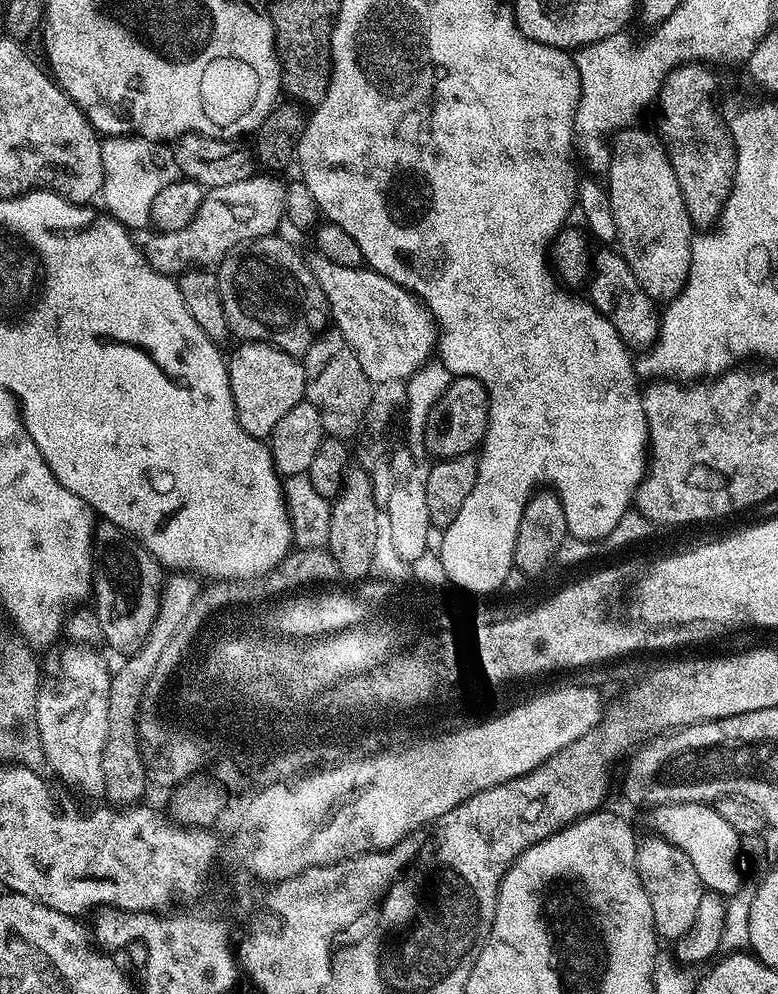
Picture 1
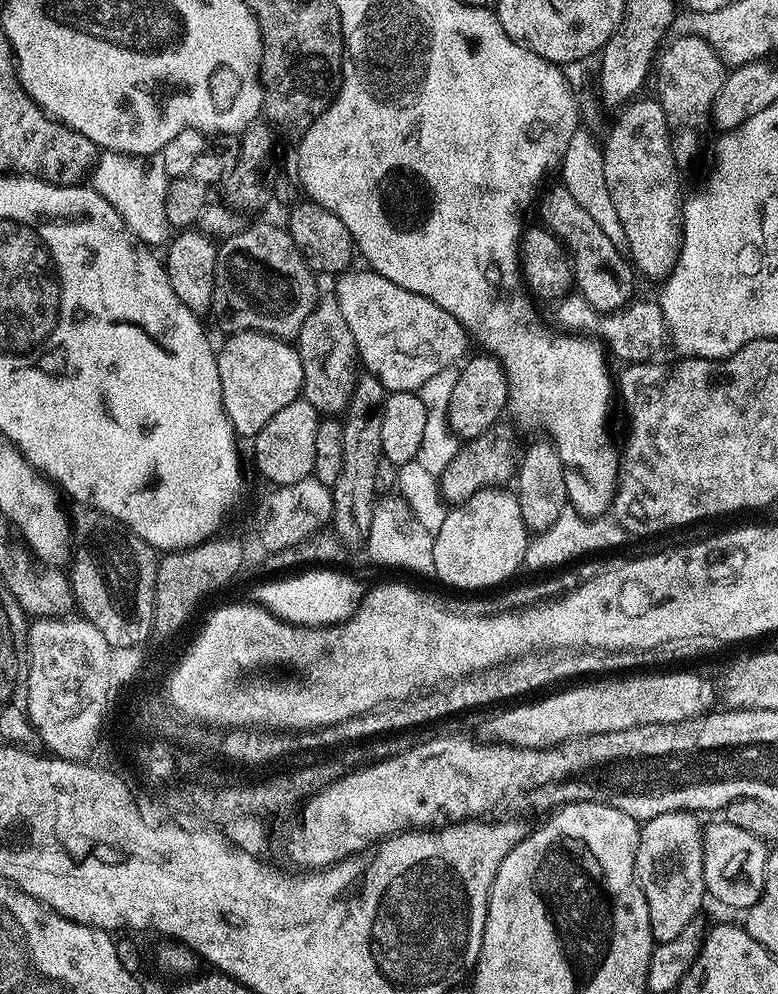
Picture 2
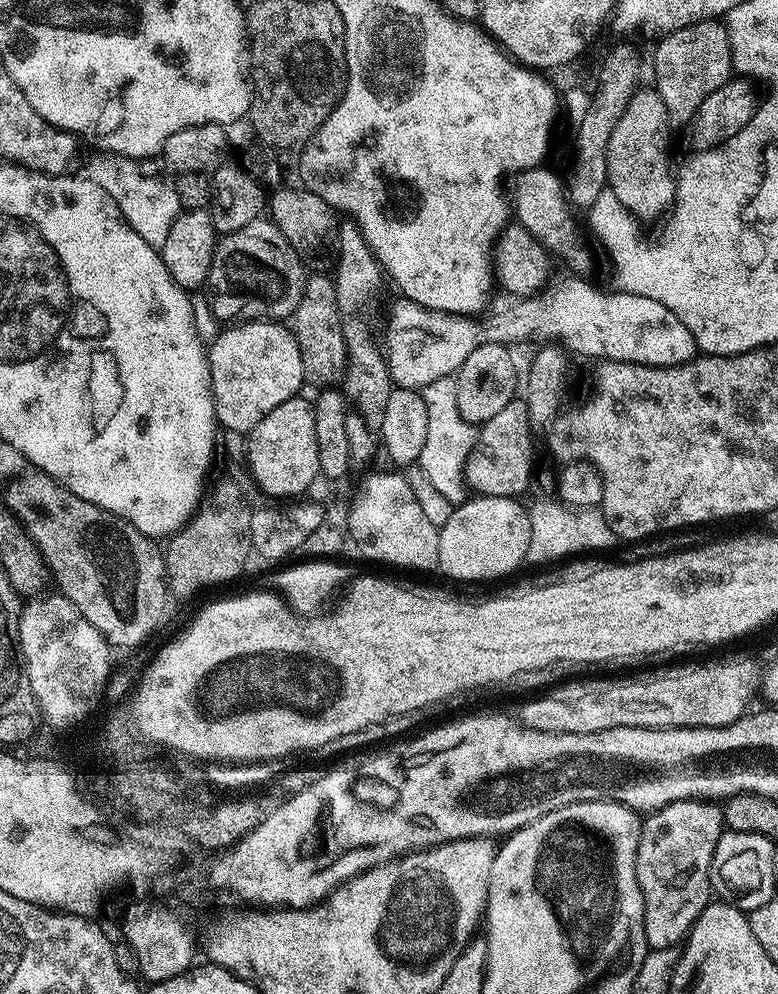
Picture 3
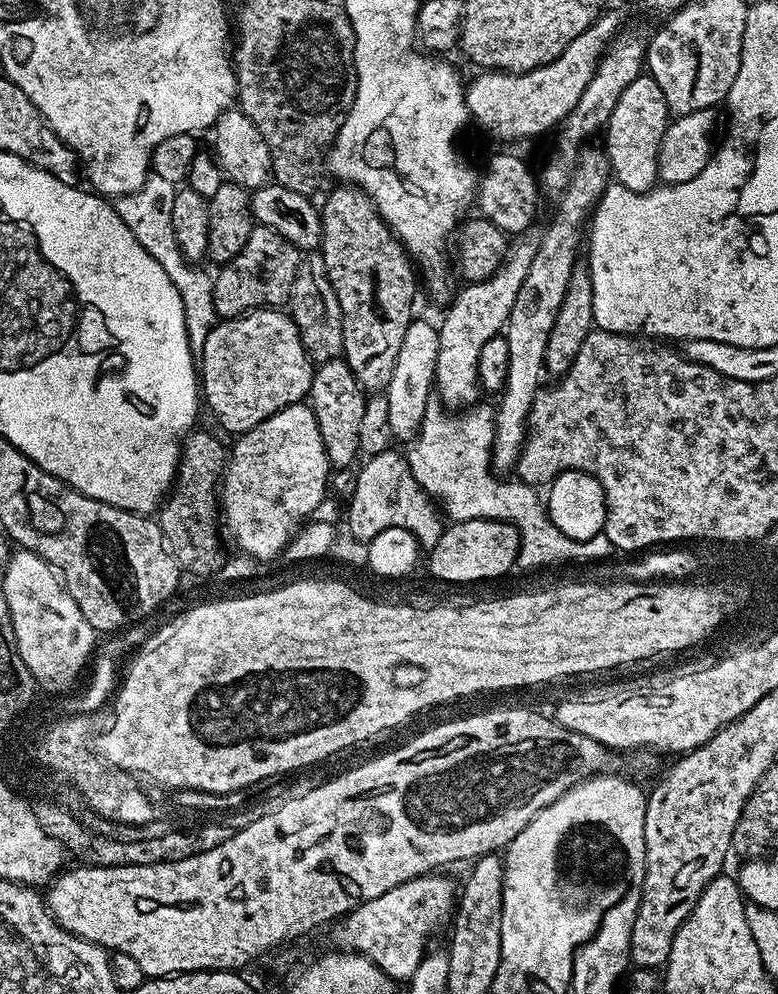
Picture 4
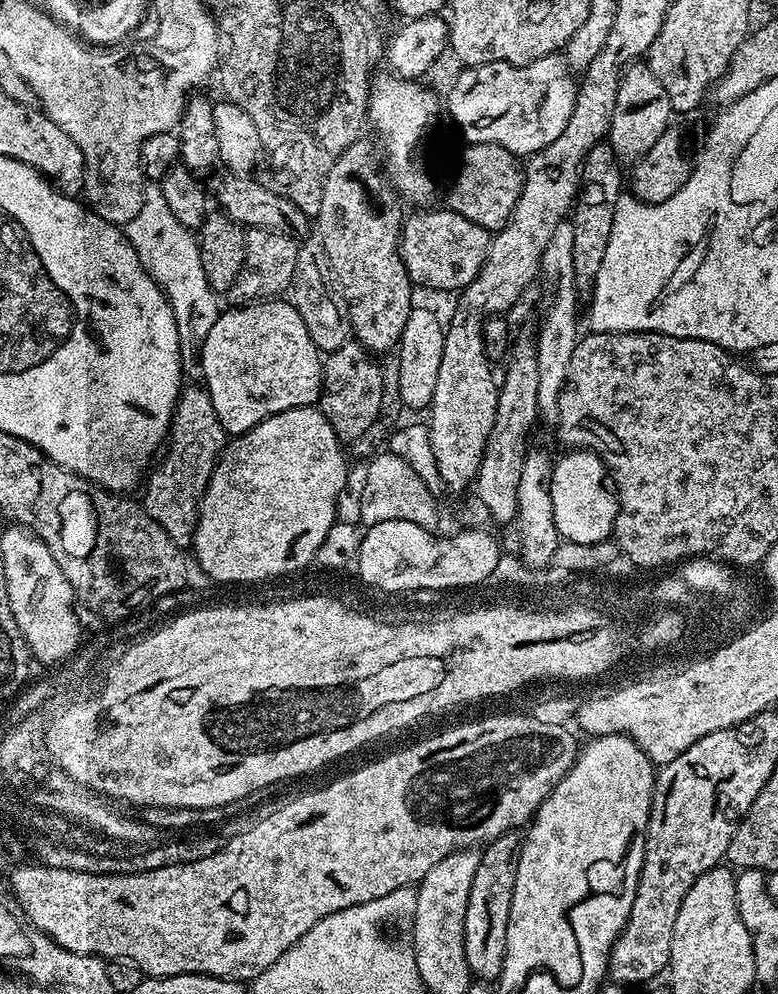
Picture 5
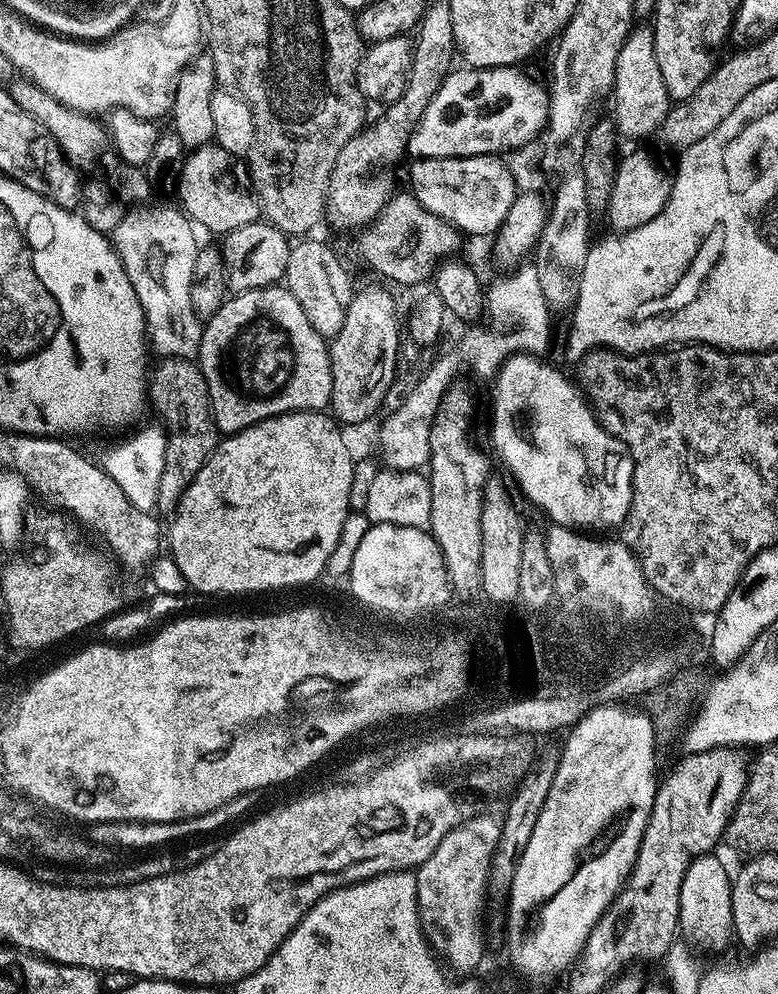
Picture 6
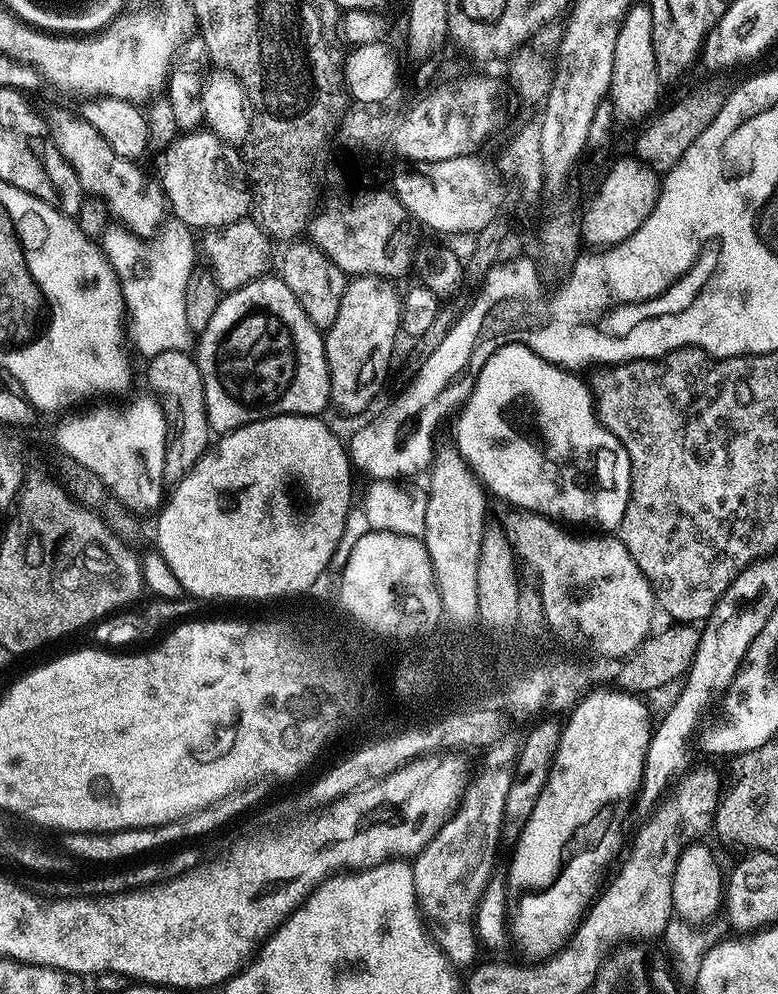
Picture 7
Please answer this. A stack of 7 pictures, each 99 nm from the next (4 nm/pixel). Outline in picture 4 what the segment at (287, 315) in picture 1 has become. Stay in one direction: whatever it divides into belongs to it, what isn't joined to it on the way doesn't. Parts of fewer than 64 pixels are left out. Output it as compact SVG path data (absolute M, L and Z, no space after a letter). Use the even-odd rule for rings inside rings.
M259 226L253 227L250 238L246 242L246 246L242 246L242 250L235 256L232 260L229 260L227 264L223 265L219 269L220 273L215 273L212 285L214 286L214 310L216 311L217 317L223 318L225 320L232 320L236 316L242 316L245 312L251 312L258 308L275 308L279 309L281 305L287 301L290 290L294 286L294 274L298 270L300 265L301 251L298 248L295 248L290 242L286 242L286 238L282 238L282 234L278 234L272 228L262 228Z

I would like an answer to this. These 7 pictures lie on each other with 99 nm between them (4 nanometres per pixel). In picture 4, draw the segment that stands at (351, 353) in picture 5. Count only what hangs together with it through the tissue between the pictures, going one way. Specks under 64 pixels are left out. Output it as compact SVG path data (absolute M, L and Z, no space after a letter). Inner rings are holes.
M343 358L339 360L331 360L330 362L326 362L325 364L315 365L314 371L312 373L312 385L310 386L310 390L308 391L306 400L312 409L314 418L318 418L318 431L322 433L322 446L326 446L326 458L328 459L329 465L331 465L333 469L350 467L357 463L356 455L358 455L360 452L360 435L362 435L364 432L364 399L366 399L366 393L364 389L360 387L360 383L356 381L354 374L350 370L350 366L346 361L344 361Z

